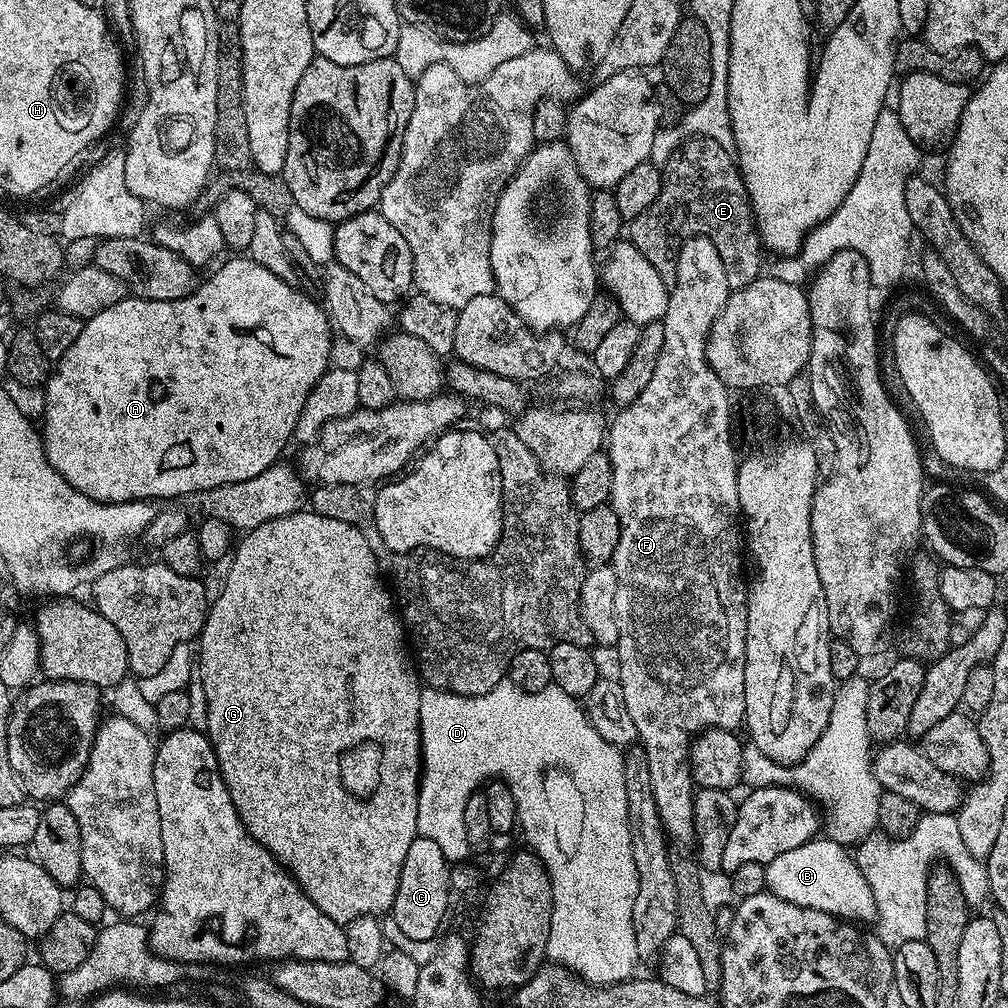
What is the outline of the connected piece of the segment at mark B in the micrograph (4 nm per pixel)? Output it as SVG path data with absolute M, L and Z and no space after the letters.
M813 838L794 850L786 850L786 854L778 854L766 866L767 891L774 893L786 902L794 902L794 906L822 910L831 916L838 916L849 922L864 922L860 920L876 920L876 903L874 894L862 874L858 870L853 853L845 845L827 838Z

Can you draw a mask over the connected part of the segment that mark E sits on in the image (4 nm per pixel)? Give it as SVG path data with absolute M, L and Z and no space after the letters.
M694 136L683 141L663 166L662 175L662 190L654 206L650 206L646 214L638 214L626 228L627 239L646 256L646 261L662 279L675 281L676 259L687 237L710 236L720 246L724 236L757 235L739 163L733 153L727 152L713 138Z

